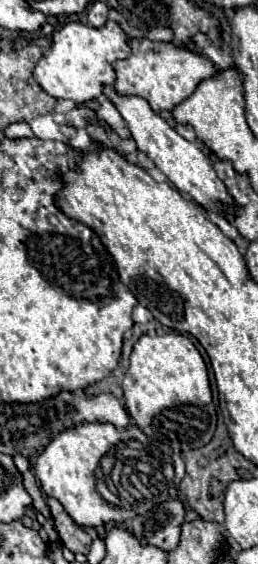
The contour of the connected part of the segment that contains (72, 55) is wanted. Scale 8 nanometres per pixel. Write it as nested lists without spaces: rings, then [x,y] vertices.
[[[108,20],[102,28],[92,28],[82,22],[66,22],[52,34],[50,48],[34,68],[34,80],[46,94],[58,100],[72,100],[76,104],[96,100],[104,92],[104,86],[112,86],[116,80],[112,62],[130,56],[126,42],[128,36],[116,22]]]

